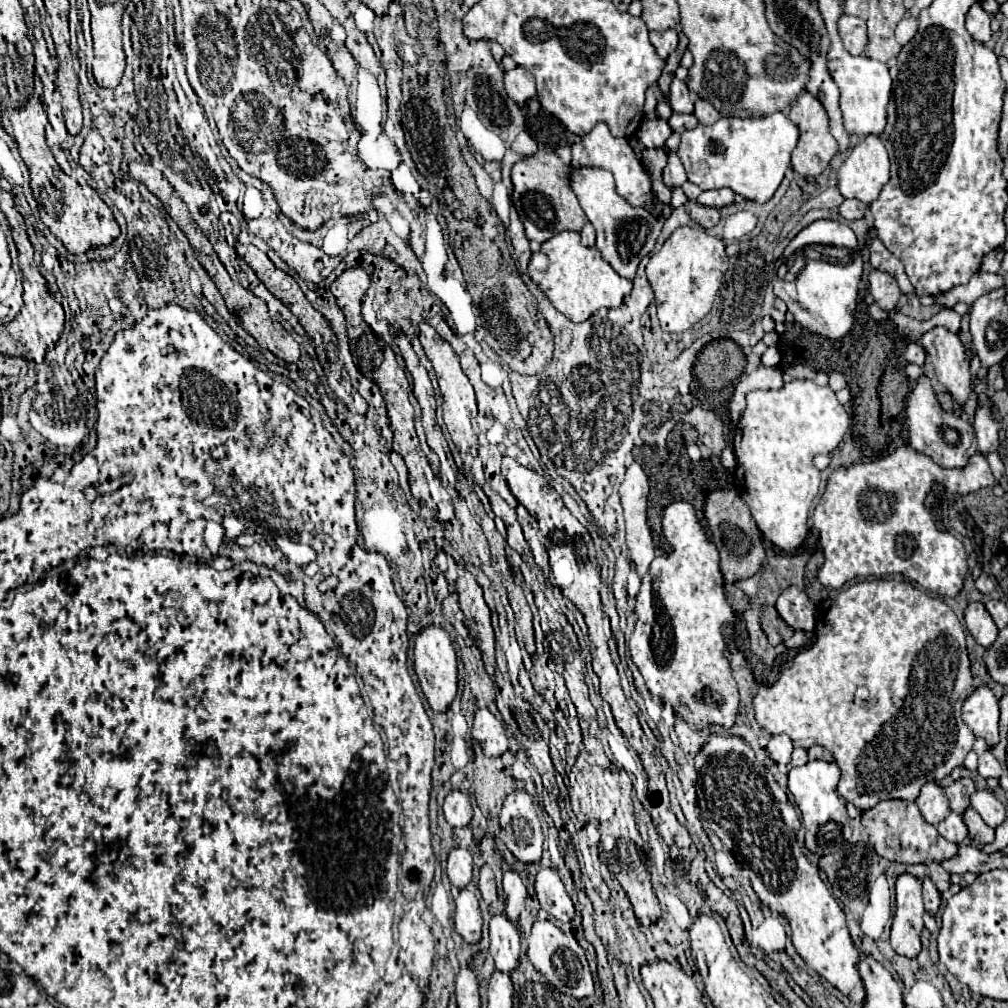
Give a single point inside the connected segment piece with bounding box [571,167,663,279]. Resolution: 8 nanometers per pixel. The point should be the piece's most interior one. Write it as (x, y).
(625, 234)

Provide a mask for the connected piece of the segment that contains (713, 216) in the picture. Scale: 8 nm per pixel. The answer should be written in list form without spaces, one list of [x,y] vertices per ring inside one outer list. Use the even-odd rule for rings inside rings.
[[[691,201],[691,211],[689,211],[689,215],[691,215],[701,227],[713,227],[713,225],[719,223],[719,209],[701,205],[701,203],[697,203],[697,201]]]

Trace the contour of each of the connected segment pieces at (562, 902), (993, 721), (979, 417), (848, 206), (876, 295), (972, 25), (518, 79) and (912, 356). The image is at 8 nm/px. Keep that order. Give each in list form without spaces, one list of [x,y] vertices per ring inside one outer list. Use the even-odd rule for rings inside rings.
[[[543,867],[535,879],[535,891],[541,907],[559,921],[571,921],[575,915],[575,907],[571,897],[565,893],[563,881],[549,867]]]
[[[989,687],[975,689],[963,703],[963,721],[971,727],[975,737],[995,745],[999,741],[999,703]]]
[[[981,405],[977,409],[975,419],[973,419],[973,427],[975,427],[975,433],[977,433],[981,455],[987,457],[991,451],[997,451],[997,447],[999,447],[997,433],[1001,429],[1001,421],[991,413],[989,405]]]
[[[845,199],[839,207],[839,213],[847,219],[847,221],[855,221],[855,219],[861,219],[865,215],[865,209],[867,205],[859,199]]]
[[[883,271],[869,273],[869,291],[875,303],[885,311],[891,311],[901,297],[901,289],[897,281],[889,273],[883,273]]]
[[[973,5],[973,9],[969,11],[967,15],[967,31],[969,35],[977,41],[977,43],[987,43],[991,39],[991,29],[989,29],[989,23],[991,23],[991,17],[981,9],[981,5]]]
[[[525,67],[505,71],[505,91],[513,101],[517,101],[517,105],[523,107],[529,99],[537,97],[535,77]]]
[[[909,343],[905,353],[903,353],[905,361],[907,363],[917,363],[917,365],[923,365],[925,361],[925,349],[919,345],[919,343]]]

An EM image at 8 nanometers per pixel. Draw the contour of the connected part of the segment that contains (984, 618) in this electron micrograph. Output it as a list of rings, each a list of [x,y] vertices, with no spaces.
[[[971,603],[967,609],[965,609],[965,625],[969,629],[969,633],[973,635],[973,639],[989,649],[995,641],[997,641],[997,635],[999,635],[999,629],[997,625],[993,623],[991,615],[987,613],[987,609],[983,607],[983,603]]]

